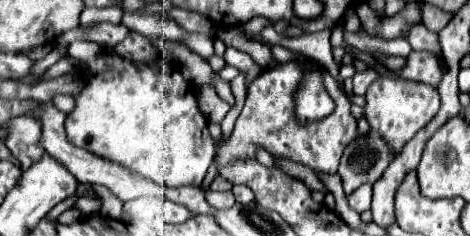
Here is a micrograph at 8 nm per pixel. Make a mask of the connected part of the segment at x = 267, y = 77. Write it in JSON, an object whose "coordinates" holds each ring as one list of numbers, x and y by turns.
{"coordinates":[[289,62,279,64,275,68,265,68,261,76,257,76,251,82,245,106,235,122,233,132,229,136,221,136,215,140,217,170,225,168,225,164,235,164,237,160,253,160,257,150,265,148,271,156,287,158,291,162,309,166,311,170,321,170,329,174,337,172,343,148,353,140,353,134,357,134,357,124,349,110,349,100,341,84,327,72,325,86,329,96,335,100,333,114,329,114,327,120,319,120,309,126,299,126,293,118,293,92,301,80,301,74,301,66]]}

